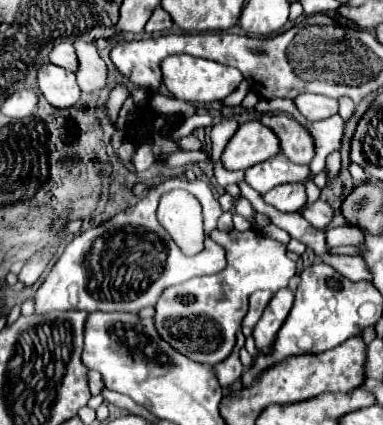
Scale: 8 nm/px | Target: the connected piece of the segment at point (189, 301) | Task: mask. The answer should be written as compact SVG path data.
M232 228L228 232L220 232L220 230L212 231L212 239L226 250L226 268L218 274L210 274L210 276L200 276L200 278L192 278L184 284L172 286L170 290L162 292L162 298L156 302L156 328L162 334L162 338L166 338L166 342L170 342L180 354L186 354L190 360L194 362L202 362L202 364L218 364L222 360L226 360L236 344L236 332L242 326L242 318L246 316L248 310L248 298L250 294L254 294L256 290L270 290L270 292L278 292L282 288L288 286L288 280L296 274L296 264L286 256L286 246L264 236L262 232L256 230L246 230L246 232L238 232Z

